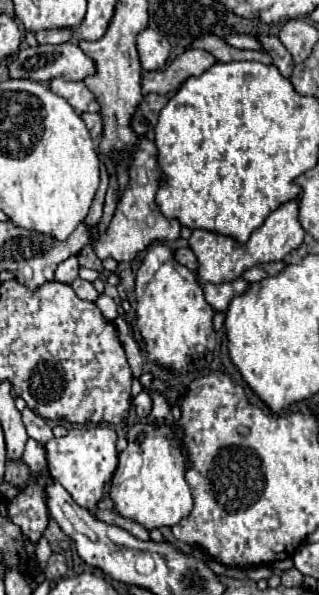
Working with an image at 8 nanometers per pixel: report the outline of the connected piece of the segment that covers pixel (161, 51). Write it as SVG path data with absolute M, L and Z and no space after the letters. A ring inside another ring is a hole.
M144 28L138 34L138 54L144 70L158 70L168 60L170 44L160 32L152 28Z

